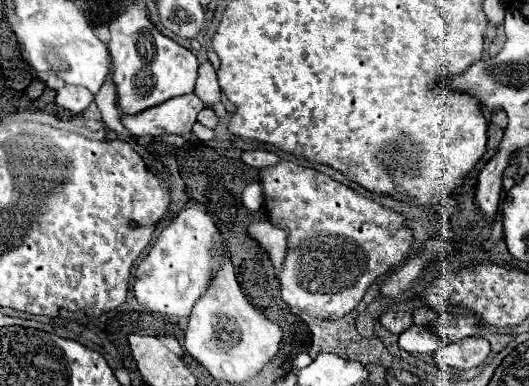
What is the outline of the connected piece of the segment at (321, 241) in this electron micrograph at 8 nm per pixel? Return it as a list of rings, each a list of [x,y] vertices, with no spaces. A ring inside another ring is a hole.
[[[281,160],[275,166],[259,172],[265,192],[265,208],[271,216],[271,224],[289,232],[289,252],[279,276],[281,298],[293,312],[305,312],[319,320],[341,320],[353,312],[367,288],[393,266],[397,266],[411,250],[413,230],[405,224],[405,216],[375,200],[359,194],[351,186],[345,186],[315,168]]]

